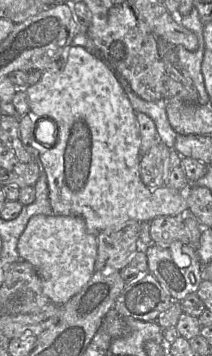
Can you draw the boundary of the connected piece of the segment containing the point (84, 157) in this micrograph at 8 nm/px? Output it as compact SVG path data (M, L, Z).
M71 45L64 63L52 63L49 68L42 71L41 78L37 83L26 85L25 87L17 87L17 89L26 92L29 98L30 114L38 120L41 118L49 118L57 127L55 143L52 146L48 146L47 150L39 150L39 161L47 176L49 200L54 215L80 216L85 220L88 230L98 234L107 228L123 225L128 221L150 222L158 216L176 216L189 213L186 192L167 187L166 185L151 189L143 183L140 175L140 161L142 157L140 151L141 136L136 112L118 81L117 73L99 55L87 51L84 47Z

